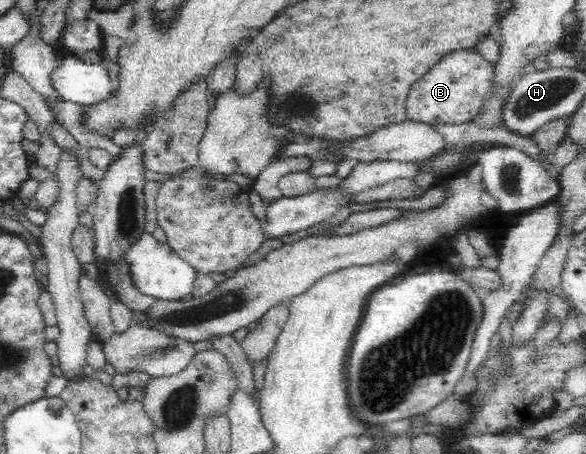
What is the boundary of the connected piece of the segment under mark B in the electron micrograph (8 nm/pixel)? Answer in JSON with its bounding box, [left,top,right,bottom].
[405,49,493,124]

